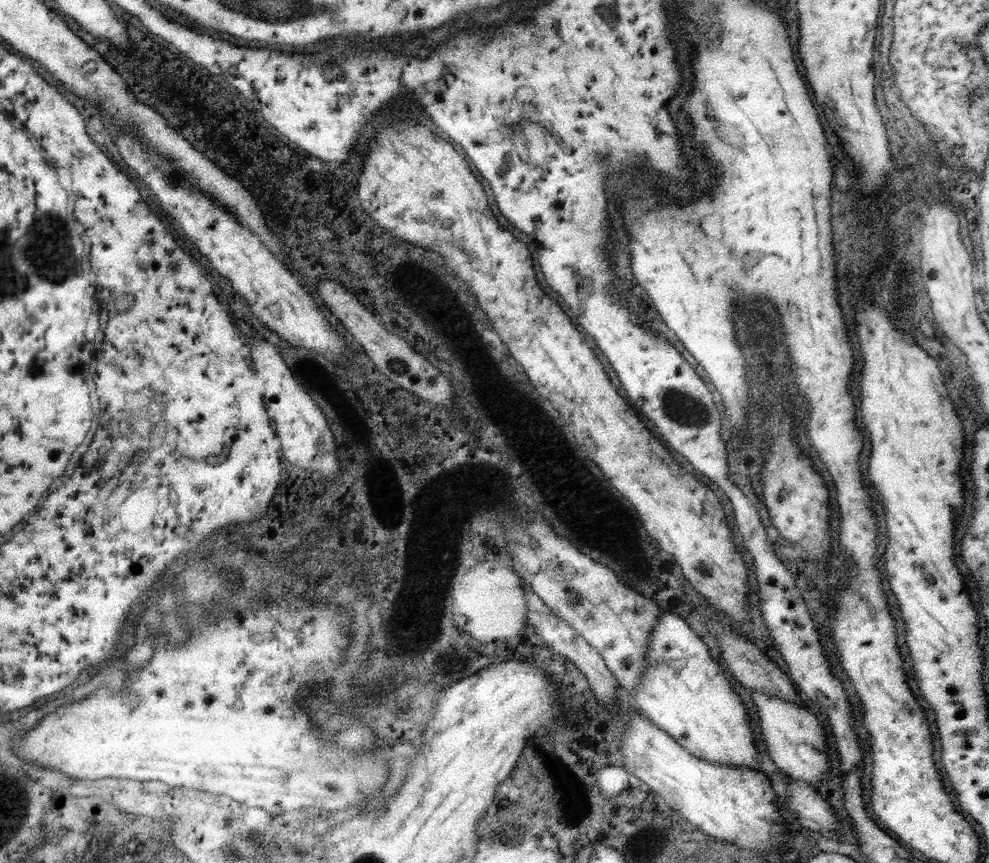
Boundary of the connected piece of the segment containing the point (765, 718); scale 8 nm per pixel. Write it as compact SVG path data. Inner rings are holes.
M751 689L749 698L757 714L761 746L765 748L767 756L779 771L786 777L807 783L824 778L825 770L830 770L829 759L827 759L824 730L815 715L806 707L799 707L795 703L779 699L773 693Z

